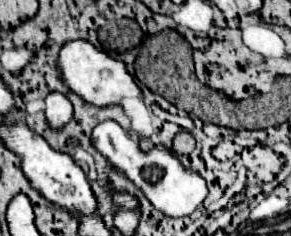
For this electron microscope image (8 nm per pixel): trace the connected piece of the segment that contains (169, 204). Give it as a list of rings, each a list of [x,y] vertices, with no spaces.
[[[106,120],[100,122],[94,132],[92,132],[92,144],[106,156],[110,162],[116,164],[118,170],[124,170],[126,176],[146,194],[146,198],[164,212],[166,216],[178,218],[178,216],[188,216],[192,214],[208,196],[208,184],[206,180],[196,172],[186,168],[176,152],[168,150],[166,146],[154,146],[152,150],[144,152],[136,140],[128,136],[128,132],[116,122],[116,120]]]

